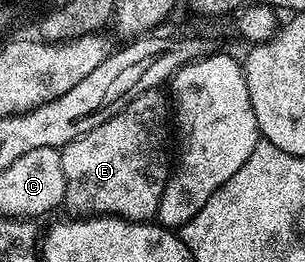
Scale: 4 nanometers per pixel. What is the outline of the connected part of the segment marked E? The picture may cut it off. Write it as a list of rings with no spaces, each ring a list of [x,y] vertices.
[[[147,89],[142,95],[138,95],[130,103],[126,103],[126,107],[122,107],[122,111],[118,111],[118,115],[114,115],[110,119],[106,119],[106,123],[102,123],[98,127],[94,127],[94,131],[90,131],[86,135],[82,135],[78,139],[74,139],[60,150],[60,167],[64,176],[64,201],[63,208],[69,209],[71,216],[76,219],[87,219],[89,217],[112,217],[120,218],[123,221],[135,223],[148,223],[153,220],[158,211],[158,203],[162,199],[162,191],[170,176],[170,157],[164,154],[164,116],[169,116],[170,109],[166,104],[166,97],[160,89]]]

